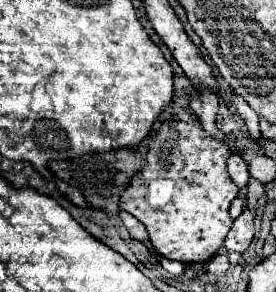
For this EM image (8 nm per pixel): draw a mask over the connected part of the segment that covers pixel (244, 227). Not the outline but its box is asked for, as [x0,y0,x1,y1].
[225,208,255,254]

